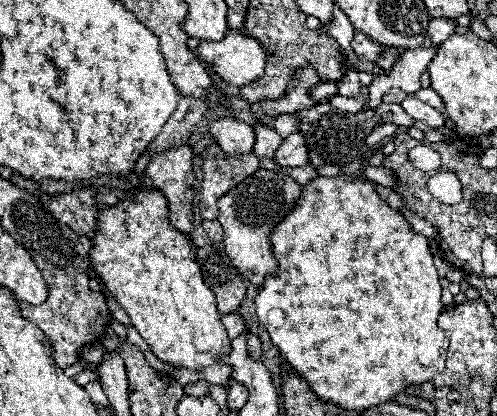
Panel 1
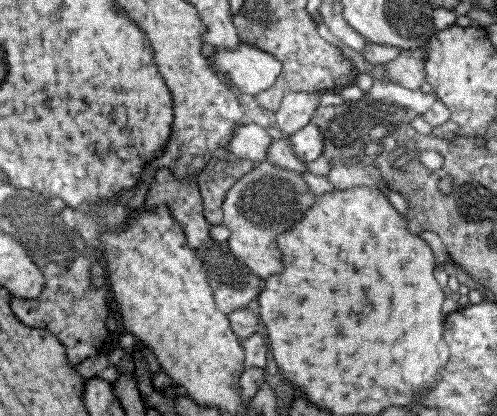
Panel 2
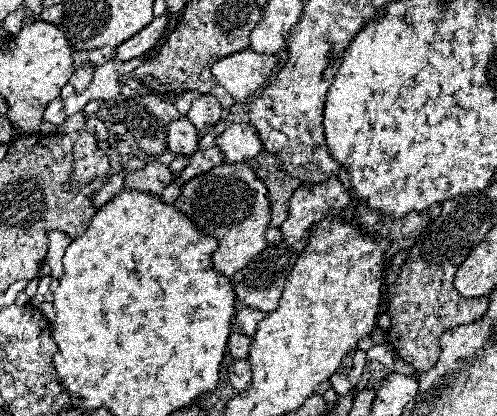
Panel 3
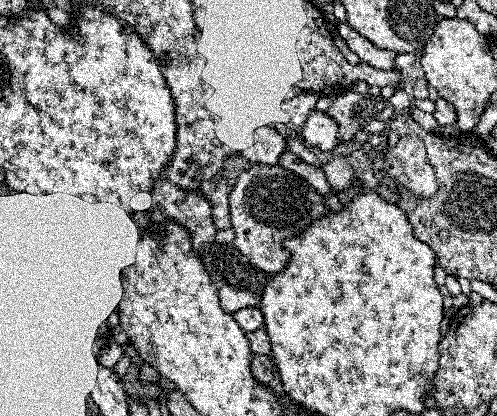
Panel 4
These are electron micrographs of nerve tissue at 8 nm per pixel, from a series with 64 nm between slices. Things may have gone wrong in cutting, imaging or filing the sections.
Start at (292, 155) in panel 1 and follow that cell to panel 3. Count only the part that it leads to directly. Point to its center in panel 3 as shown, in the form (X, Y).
(181, 137)

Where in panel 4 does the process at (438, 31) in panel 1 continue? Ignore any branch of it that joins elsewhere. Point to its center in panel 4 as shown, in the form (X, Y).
(445, 10)

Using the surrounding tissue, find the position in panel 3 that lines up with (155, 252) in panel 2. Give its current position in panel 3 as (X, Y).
(341, 252)

